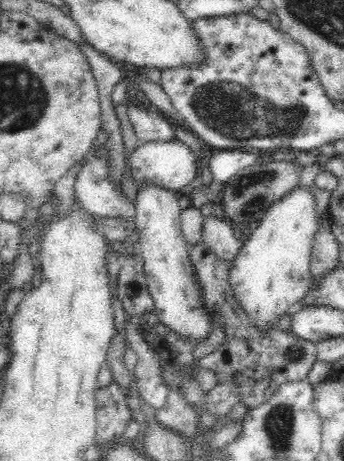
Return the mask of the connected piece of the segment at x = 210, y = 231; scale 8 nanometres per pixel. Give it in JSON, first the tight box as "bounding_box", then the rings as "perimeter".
{"bounding_box":[203,215,242,265],"perimeter":[[[214,215],[203,218],[203,241],[208,243],[212,252],[226,265],[232,265],[242,248],[241,237],[228,220]]]}

